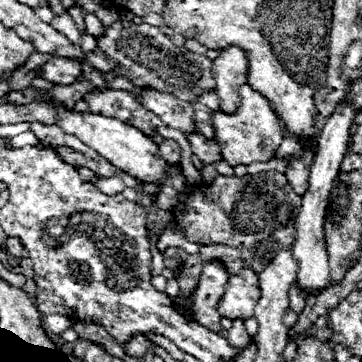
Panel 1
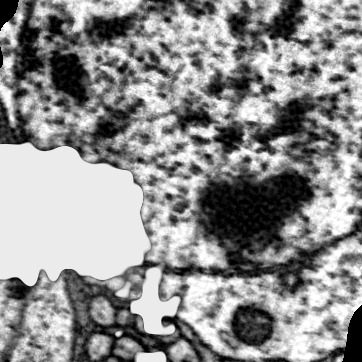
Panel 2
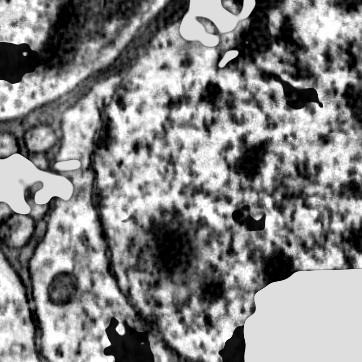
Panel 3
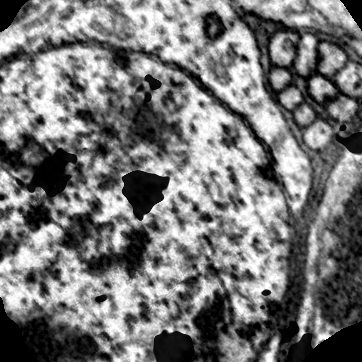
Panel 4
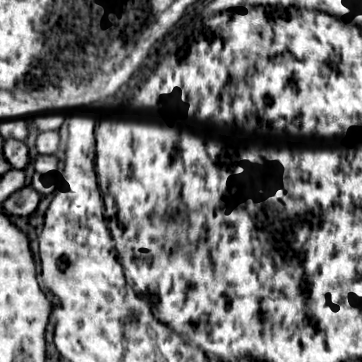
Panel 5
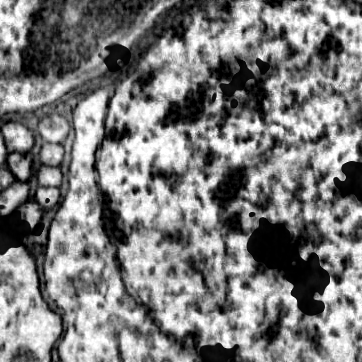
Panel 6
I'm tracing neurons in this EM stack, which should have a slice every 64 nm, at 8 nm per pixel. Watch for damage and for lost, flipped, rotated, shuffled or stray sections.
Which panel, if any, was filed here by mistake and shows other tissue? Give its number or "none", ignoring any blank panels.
1

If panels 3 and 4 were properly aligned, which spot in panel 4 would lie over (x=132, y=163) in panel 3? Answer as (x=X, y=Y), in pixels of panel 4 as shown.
(x=231, y=166)

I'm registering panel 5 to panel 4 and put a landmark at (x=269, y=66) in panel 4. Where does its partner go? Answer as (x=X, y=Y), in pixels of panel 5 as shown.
(x=42, y=201)

